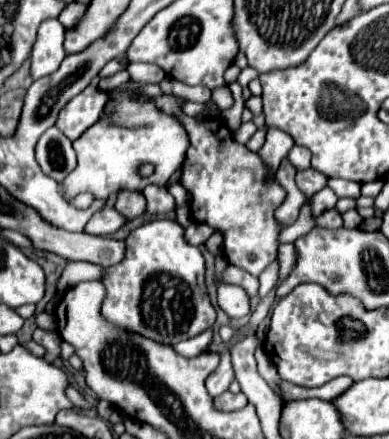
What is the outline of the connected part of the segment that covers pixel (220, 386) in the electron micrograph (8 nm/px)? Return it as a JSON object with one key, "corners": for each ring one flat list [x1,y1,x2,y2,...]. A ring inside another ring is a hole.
{"corners":[[224,352,220,354,220,366,206,378,206,390,212,398,216,398,228,390,232,380,234,380,234,370,230,362,230,354]]}

